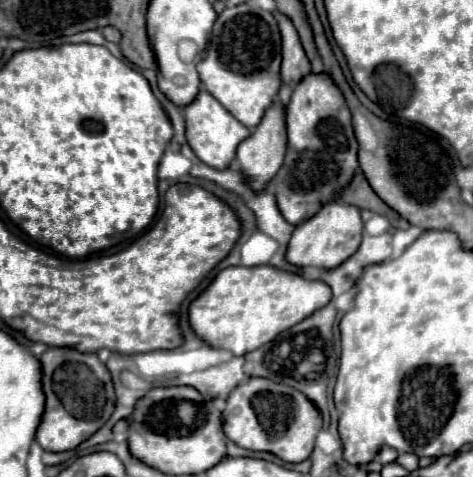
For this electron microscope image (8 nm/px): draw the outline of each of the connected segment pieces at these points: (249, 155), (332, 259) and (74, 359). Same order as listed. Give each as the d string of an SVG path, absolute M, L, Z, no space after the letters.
M272 103L266 109L256 131L252 131L252 135L238 145L238 153L236 153L236 159L240 161L240 169L248 177L254 191L264 189L268 181L278 173L284 161L284 153L286 153L286 111L280 103Z
M330 201L330 205L322 205L322 209L314 217L310 217L310 221L304 221L294 229L286 259L298 267L306 267L306 265L320 269L338 267L342 261L346 261L350 255L356 253L362 241L362 231L364 225L358 207Z
M52 347L42 357L46 411L36 431L36 441L46 451L68 451L94 435L114 411L114 383L96 353L80 353L68 347Z

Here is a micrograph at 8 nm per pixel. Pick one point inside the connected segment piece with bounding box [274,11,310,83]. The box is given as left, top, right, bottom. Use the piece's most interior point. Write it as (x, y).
(295, 64)

